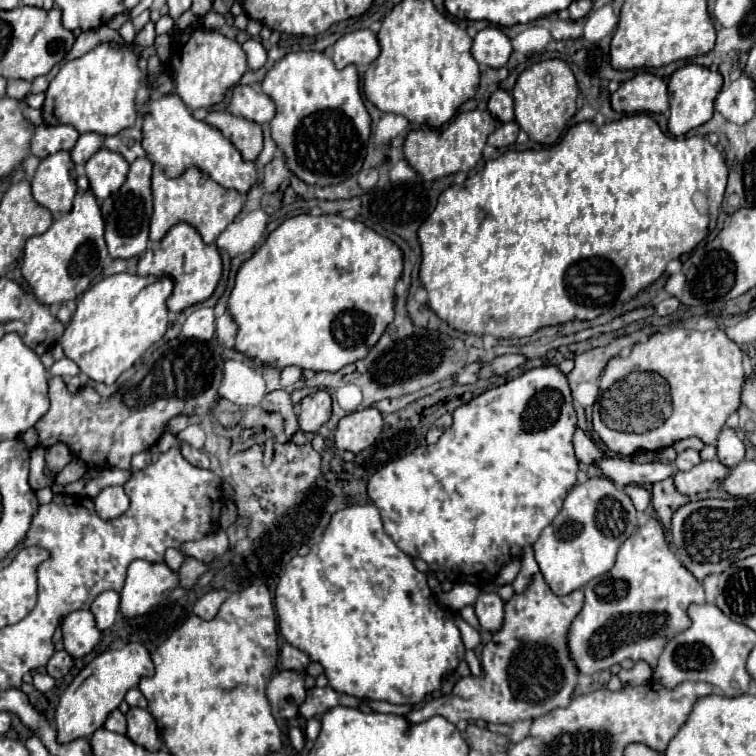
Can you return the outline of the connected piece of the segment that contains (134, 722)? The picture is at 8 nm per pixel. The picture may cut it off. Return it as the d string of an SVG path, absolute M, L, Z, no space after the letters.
M130 709L126 713L126 721L128 721L128 739L132 739L134 743L142 745L148 751L158 751L162 747L162 739L160 739L160 731L152 719L152 715L146 709Z

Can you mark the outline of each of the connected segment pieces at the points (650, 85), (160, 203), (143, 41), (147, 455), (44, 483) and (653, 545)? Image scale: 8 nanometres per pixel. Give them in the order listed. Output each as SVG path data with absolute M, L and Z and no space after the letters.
M638 73L612 93L612 109L620 113L666 113L668 85L652 73Z
M156 165L152 167L152 197L154 197L154 213L150 221L150 241L158 243L172 225L188 223L192 225L206 243L214 243L218 235L236 219L242 209L242 195L232 189L224 189L214 183L208 175L198 169L188 169L178 179L168 179Z
M150 21L148 25L144 25L144 29L136 35L136 43L142 47L152 47L154 45L154 23Z
M150 450L143 451L133 456L131 465L134 471L142 470L146 467L152 459L152 453Z
M38 445L30 453L30 485L34 491L52 485L52 479L48 475L44 475L44 451L46 449L42 445Z
M650 519L632 537L628 537L618 549L618 559L614 567L608 573L588 581L582 591L584 607L568 629L568 651L572 653L572 661L576 661L576 669L580 675L592 675L596 671L610 669L614 663L622 663L624 659L644 659L652 667L656 667L666 641L690 627L690 619L686 615L688 605L706 601L702 583L696 581L694 575L684 569L678 557L670 551L664 529L656 519Z

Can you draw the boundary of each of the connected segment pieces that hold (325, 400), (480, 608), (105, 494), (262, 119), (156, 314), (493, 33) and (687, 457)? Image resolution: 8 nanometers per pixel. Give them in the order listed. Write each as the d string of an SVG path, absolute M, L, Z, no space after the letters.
M314 391L312 395L304 397L300 403L298 425L304 433L316 433L328 419L330 419L330 405L332 399L328 391Z
M480 595L476 599L476 615L480 619L480 627L496 633L500 631L500 625L504 621L504 603L500 597L492 597L492 595Z
M120 485L102 489L100 495L94 499L96 513L102 519L116 519L116 517L120 517L128 509L128 505L130 505L130 501L128 501L128 497L126 497L126 493L124 493L124 489Z
M236 85L232 89L232 101L228 105L228 111L232 115L256 121L256 123L268 123L276 115L276 107L272 99L264 93L256 93L250 85Z
M130 273L104 277L78 297L76 313L60 339L64 355L72 359L92 381L112 385L166 333L166 299L172 289L174 283L168 277L140 277Z
M486 27L474 37L472 55L480 65L500 69L508 63L510 53L512 53L510 39L496 27Z
M686 449L686 451L678 453L678 457L674 461L674 465L678 467L678 471L688 471L688 469L692 469L698 463L700 463L700 453L694 451L694 449Z

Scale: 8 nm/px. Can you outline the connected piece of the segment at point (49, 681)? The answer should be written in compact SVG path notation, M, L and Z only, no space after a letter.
M36 673L32 684L36 690L45 693L54 687L55 679L48 674Z

